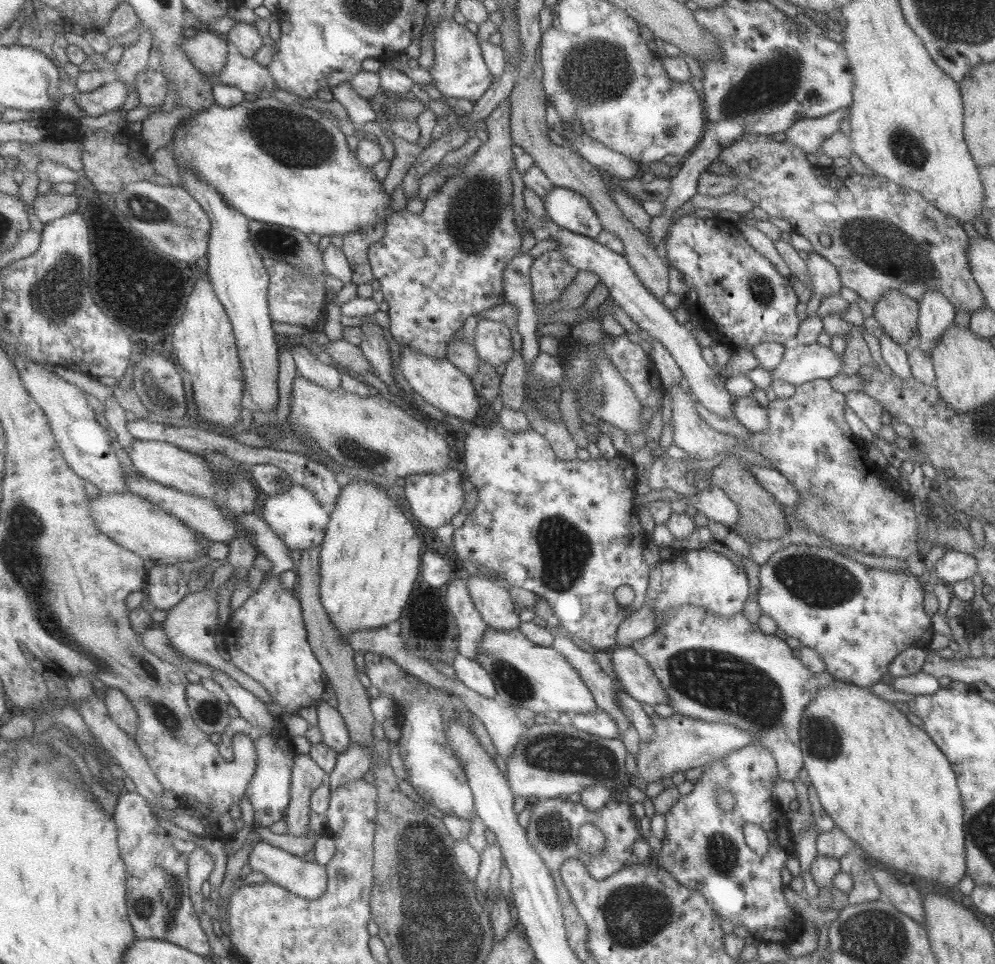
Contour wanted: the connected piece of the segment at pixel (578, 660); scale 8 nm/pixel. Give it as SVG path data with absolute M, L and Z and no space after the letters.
M567 631L556 635L554 647L558 651L562 651L571 664L575 666L578 676L591 690L598 708L607 711L607 714L611 715L611 719L617 723L617 736L615 738L621 739L630 720L620 707L618 689L615 687L614 681L599 669L593 655L578 648L569 635L571 634Z

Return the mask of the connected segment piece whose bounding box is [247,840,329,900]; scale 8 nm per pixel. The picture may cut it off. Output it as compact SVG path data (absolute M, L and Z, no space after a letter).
M261 840L250 849L248 864L251 870L262 872L267 880L291 890L295 894L309 900L320 899L323 893L327 892L329 886L329 875L326 866L319 864L316 860L309 861L307 858L290 854L282 847L272 846L269 842Z

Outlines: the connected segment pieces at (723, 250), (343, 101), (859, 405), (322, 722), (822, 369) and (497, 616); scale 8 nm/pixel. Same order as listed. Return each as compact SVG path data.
M692 213L681 215L665 236L666 258L675 270L683 274L687 293L682 305L696 318L699 325L711 338L723 344L730 352L750 352L757 344L777 342L785 345L793 341L800 324L800 317L795 314L798 299L789 285L789 278L781 276L775 267L759 254L743 238L737 224L719 216L711 218L697 217Z
M343 82L331 91L336 99L347 111L349 118L357 125L367 124L377 120L377 112L371 106L370 99L363 98L352 85L352 82Z
M862 390L847 392L844 396L846 398L846 406L853 410L861 422L864 422L874 437L881 438L888 444L894 444L896 440L895 432L890 427L881 424L883 410L879 402L873 400Z
M327 701L321 702L316 710L317 726L323 734L323 742L335 748L338 753L343 754L352 745L352 742L347 723L340 710L333 708Z
M788 344L786 350L782 354L782 360L779 365L770 371L772 380L780 380L786 384L793 386L804 384L816 380L817 378L830 379L835 377L842 368L840 356L833 353L827 346L819 346L819 344L797 345Z
M483 570L474 576L469 575L467 584L489 627L503 631L520 628L521 618L515 612L516 602L510 590L503 588L502 584L498 584Z

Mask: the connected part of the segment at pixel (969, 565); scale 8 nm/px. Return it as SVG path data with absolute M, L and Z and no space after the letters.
M949 550L943 553L933 568L932 580L949 587L957 582L970 580L977 573L977 562L971 554Z

